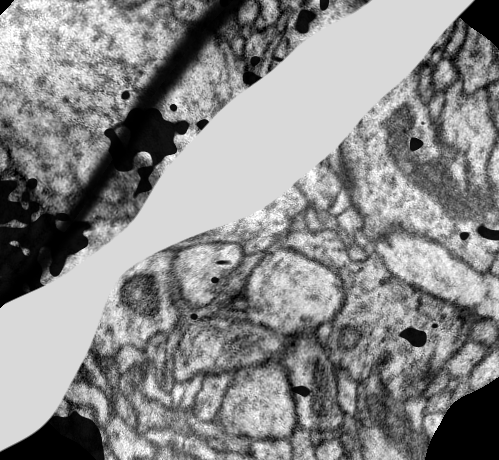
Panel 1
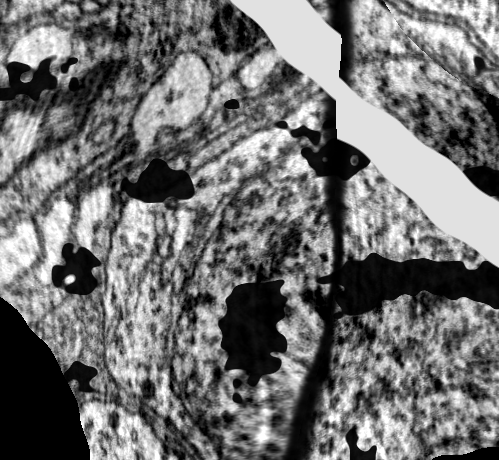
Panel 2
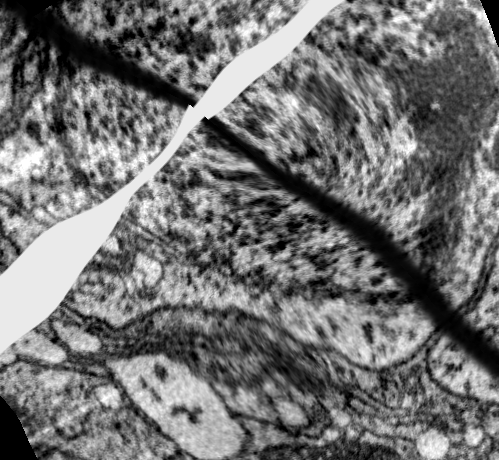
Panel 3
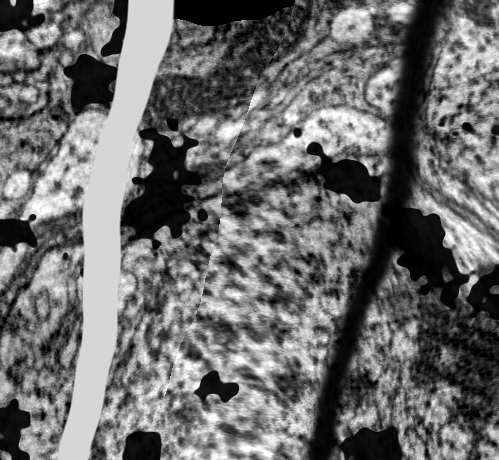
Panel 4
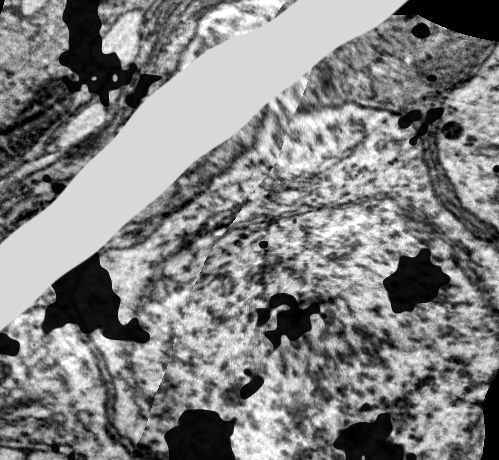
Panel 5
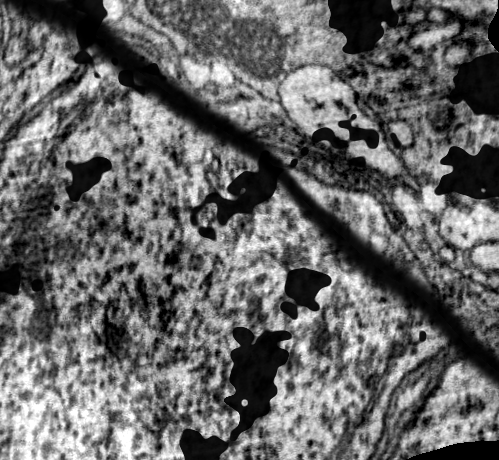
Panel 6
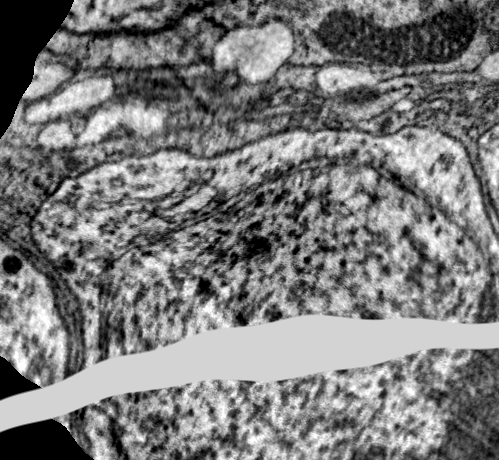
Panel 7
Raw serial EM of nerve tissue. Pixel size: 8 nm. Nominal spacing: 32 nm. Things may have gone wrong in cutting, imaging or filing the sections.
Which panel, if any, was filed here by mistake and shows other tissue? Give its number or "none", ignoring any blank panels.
1

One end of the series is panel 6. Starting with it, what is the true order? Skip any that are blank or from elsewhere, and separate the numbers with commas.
6, 4, 3, 2, 7, 5

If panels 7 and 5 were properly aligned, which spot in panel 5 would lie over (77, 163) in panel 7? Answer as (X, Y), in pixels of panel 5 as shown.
(325, 89)

